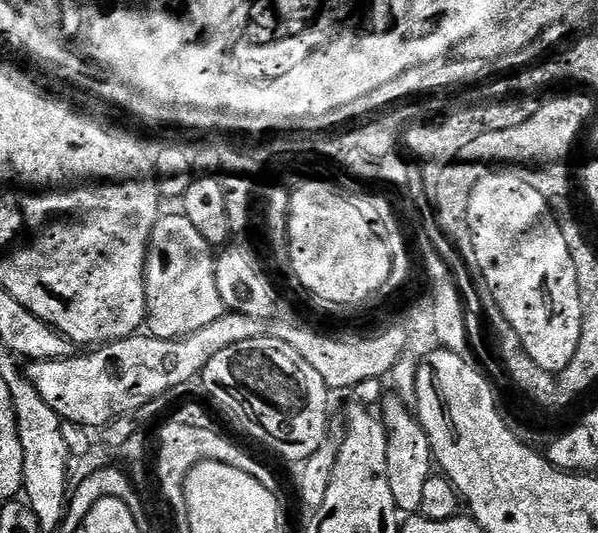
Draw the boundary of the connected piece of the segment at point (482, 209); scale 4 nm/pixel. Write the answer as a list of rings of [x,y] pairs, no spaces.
[[[486,173],[474,186],[466,216],[472,229],[476,261],[488,289],[492,289],[492,297],[496,297],[500,313],[508,317],[508,325],[516,329],[516,337],[520,337],[528,357],[532,357],[537,367],[551,373],[564,370],[572,357],[576,357],[580,345],[582,306],[580,289],[576,285],[576,265],[572,265],[568,241],[564,241],[564,233],[560,233],[546,196],[532,189],[532,185],[528,185],[520,175]]]

